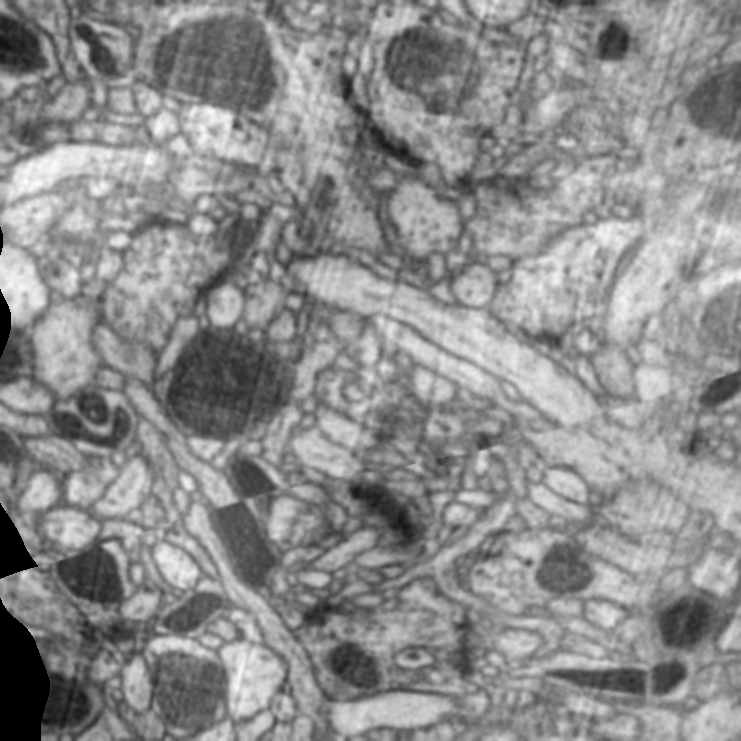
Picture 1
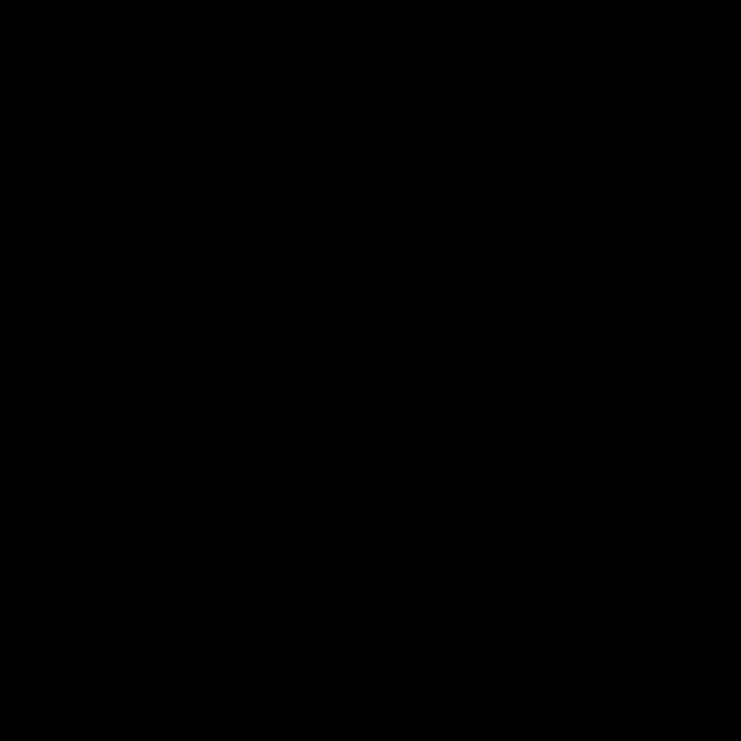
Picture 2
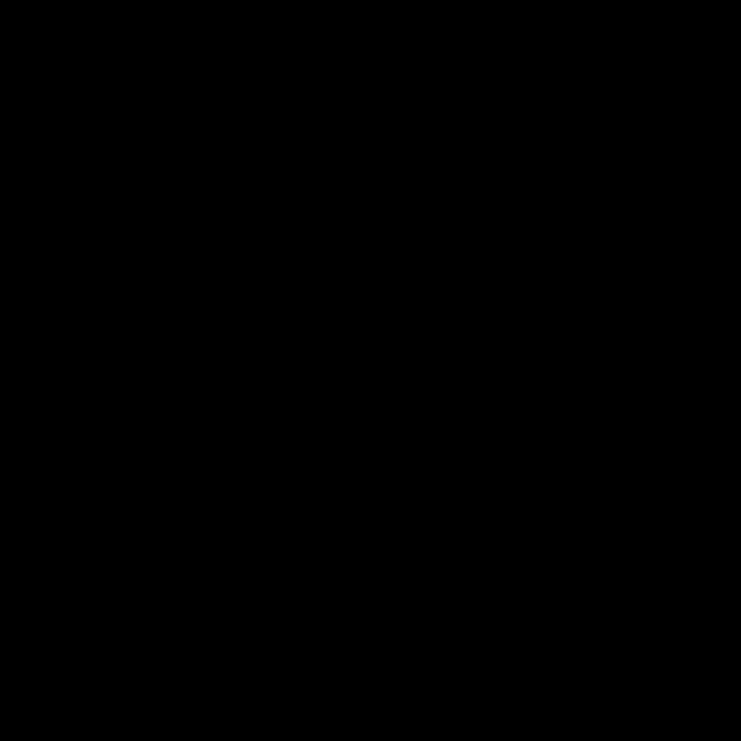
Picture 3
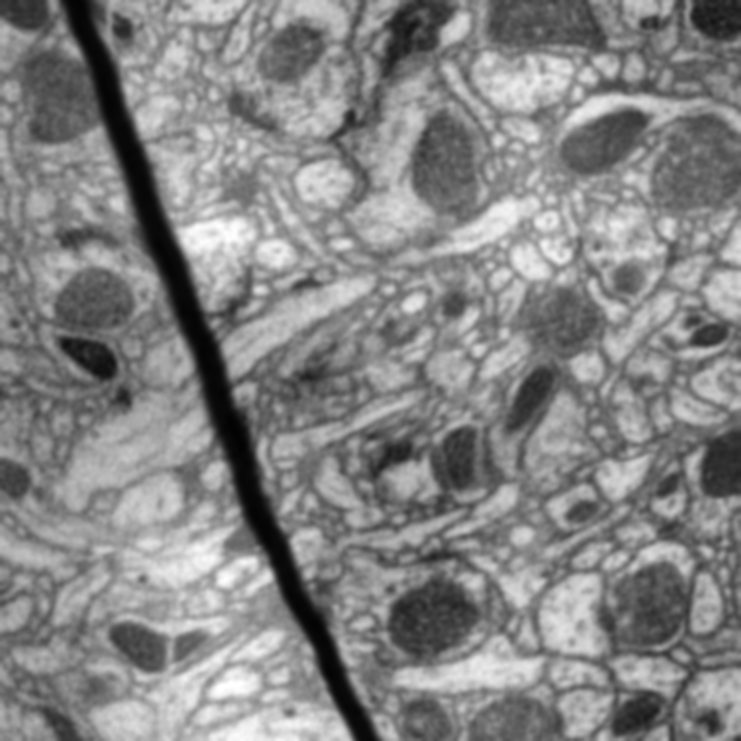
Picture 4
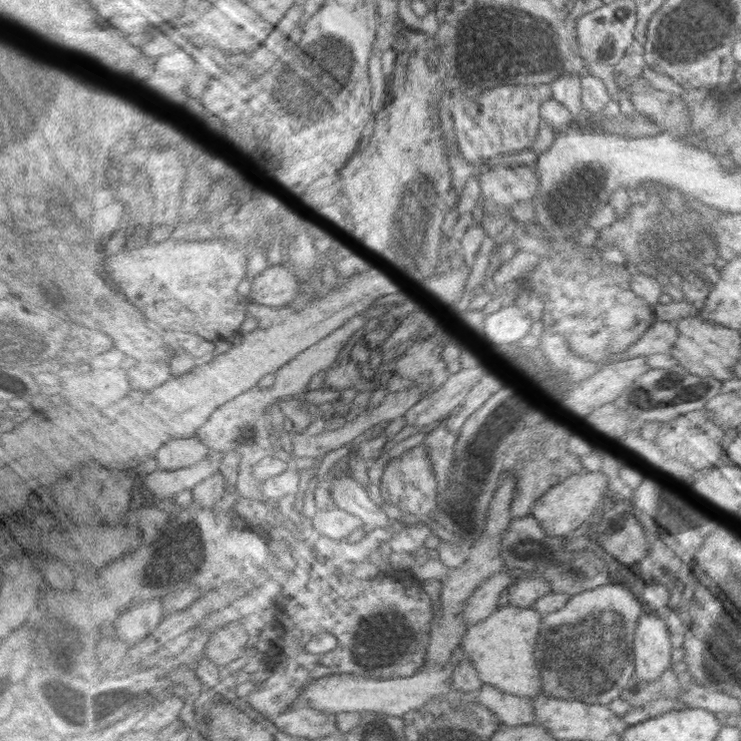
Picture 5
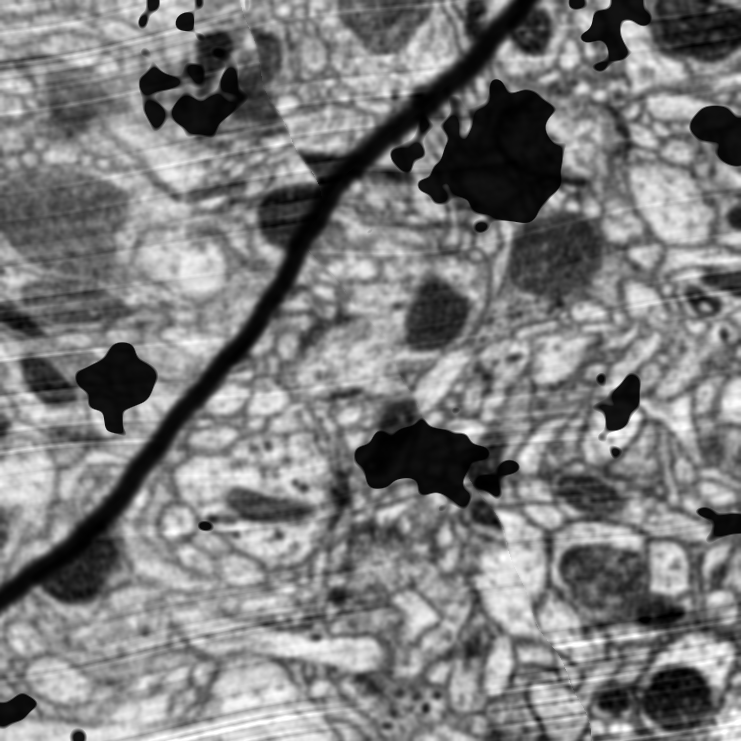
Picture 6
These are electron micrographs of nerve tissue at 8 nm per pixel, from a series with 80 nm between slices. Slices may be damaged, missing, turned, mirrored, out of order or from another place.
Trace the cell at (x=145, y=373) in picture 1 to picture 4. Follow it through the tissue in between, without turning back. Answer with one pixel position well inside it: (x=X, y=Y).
(x=687, y=273)

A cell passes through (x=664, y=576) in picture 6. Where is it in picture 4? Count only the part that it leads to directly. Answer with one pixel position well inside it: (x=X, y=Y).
(x=708, y=605)

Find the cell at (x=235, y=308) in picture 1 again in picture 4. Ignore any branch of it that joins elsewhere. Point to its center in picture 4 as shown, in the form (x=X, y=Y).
(x=560, y=251)

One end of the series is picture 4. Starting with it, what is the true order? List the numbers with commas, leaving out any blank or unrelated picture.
4, 5, 1, 6

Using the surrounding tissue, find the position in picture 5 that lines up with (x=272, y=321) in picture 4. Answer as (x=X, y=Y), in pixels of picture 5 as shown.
(x=263, y=347)

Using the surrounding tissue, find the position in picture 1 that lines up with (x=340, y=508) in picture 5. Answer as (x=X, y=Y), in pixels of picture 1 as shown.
(x=391, y=541)

